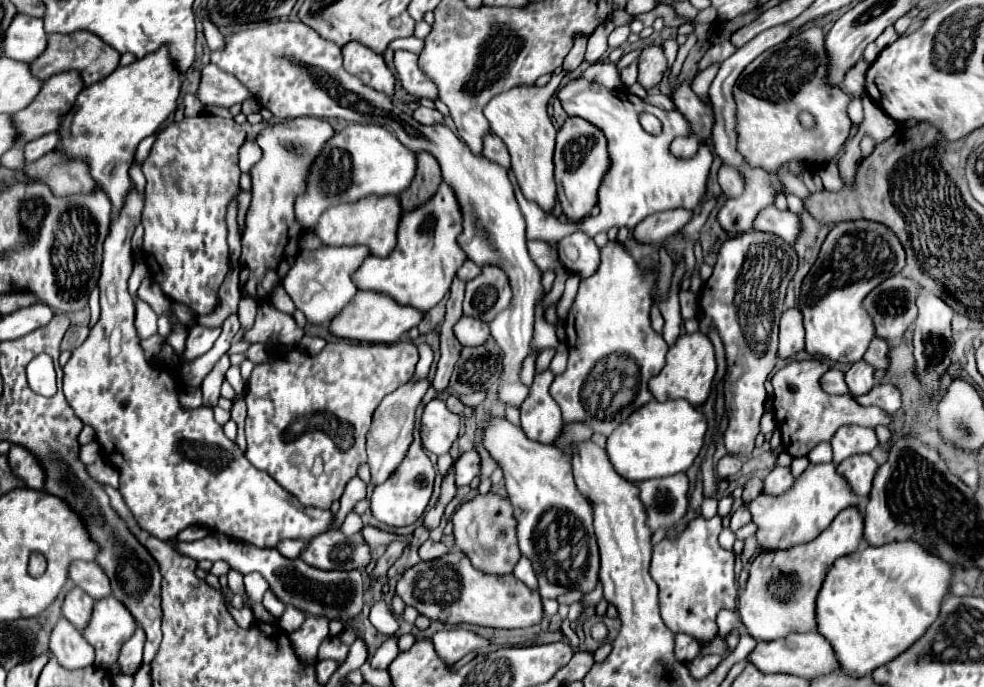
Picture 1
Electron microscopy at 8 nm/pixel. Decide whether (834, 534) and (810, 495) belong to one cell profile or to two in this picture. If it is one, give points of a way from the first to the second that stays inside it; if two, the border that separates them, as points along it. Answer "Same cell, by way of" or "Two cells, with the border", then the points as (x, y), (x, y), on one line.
Two cells, with the border (780, 550), (791, 549), (795, 545), (802, 545), (812, 541), (831, 525), (835, 517), (839, 516), (839, 513), (851, 507), (861, 508)

